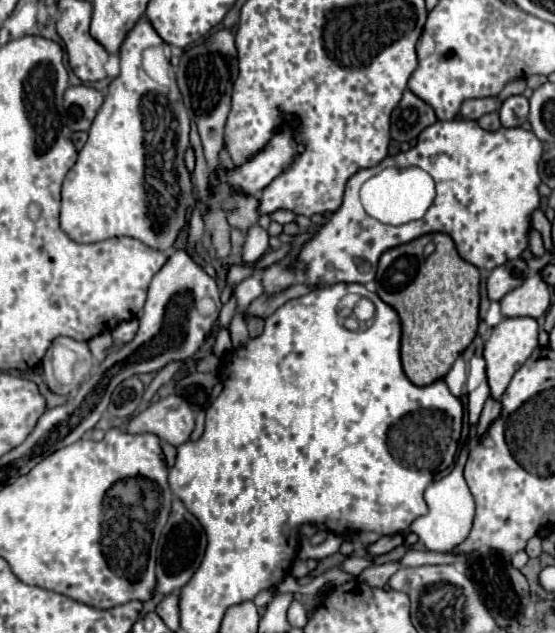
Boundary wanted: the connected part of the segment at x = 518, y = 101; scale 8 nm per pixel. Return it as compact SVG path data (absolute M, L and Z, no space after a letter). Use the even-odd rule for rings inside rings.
M509 96L507 100L503 100L501 108L499 108L499 116L501 116L501 124L505 128L513 128L513 126L521 126L527 120L529 114L529 100L525 96Z

